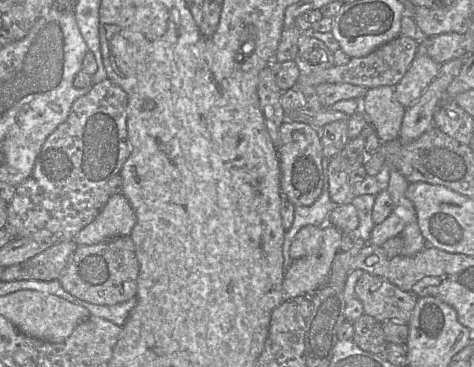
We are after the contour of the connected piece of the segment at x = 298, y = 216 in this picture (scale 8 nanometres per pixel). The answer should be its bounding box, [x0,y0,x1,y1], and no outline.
[283,182,338,275]

